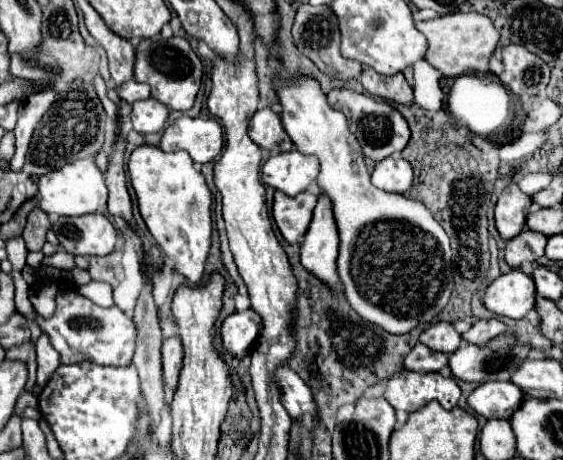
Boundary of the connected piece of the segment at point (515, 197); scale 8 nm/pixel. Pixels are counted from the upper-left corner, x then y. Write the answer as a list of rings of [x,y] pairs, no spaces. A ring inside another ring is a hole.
[[[515,183],[507,185],[495,205],[495,227],[501,239],[509,241],[525,227],[525,217],[531,207],[531,197],[525,195]]]

